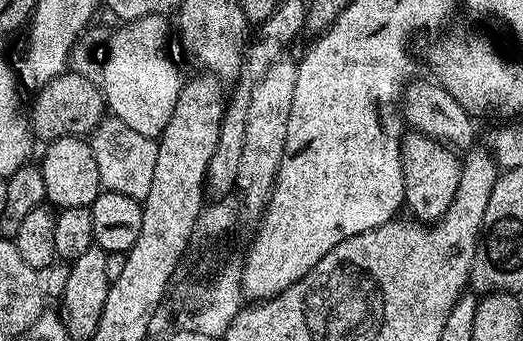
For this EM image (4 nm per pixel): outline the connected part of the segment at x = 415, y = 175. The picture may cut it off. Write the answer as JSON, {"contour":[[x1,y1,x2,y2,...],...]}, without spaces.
{"contour":[[426,132,407,133,398,142,399,158,403,168,403,199,406,208,416,213,416,218,432,217,438,219,451,205,457,192,460,154,450,144,428,136]]}

